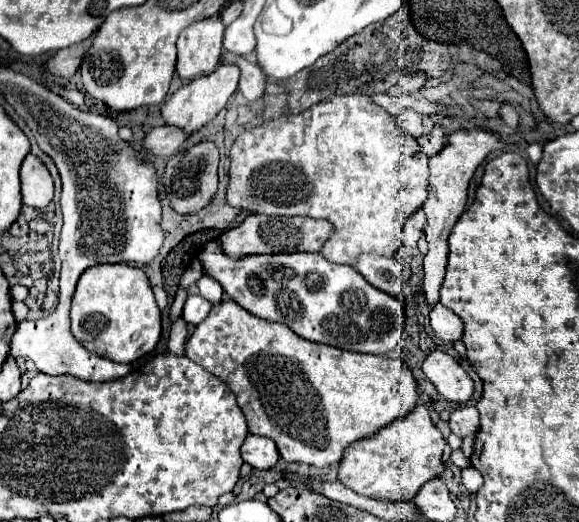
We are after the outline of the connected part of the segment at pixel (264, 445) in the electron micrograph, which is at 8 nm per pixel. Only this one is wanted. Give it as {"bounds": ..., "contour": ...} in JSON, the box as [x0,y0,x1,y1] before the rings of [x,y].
{"bounds":[241,435,279,471],"contour":[[[247,435],[245,443],[241,447],[241,457],[251,467],[263,471],[263,469],[271,469],[279,461],[279,451],[277,451],[273,439]]]}

